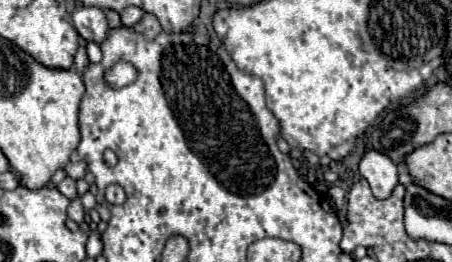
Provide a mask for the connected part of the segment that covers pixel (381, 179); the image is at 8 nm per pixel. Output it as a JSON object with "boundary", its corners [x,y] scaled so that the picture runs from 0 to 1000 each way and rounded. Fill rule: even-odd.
{"boundary":[[[832,573],[805,588],[796,611],[796,664],[814,687],[819,725],[836,763],[854,763],[881,702],[881,634]]]}

